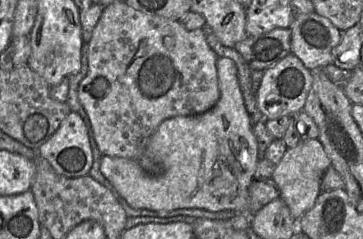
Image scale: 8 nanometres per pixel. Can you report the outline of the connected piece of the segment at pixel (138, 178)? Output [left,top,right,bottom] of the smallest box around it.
[101,57,259,213]

